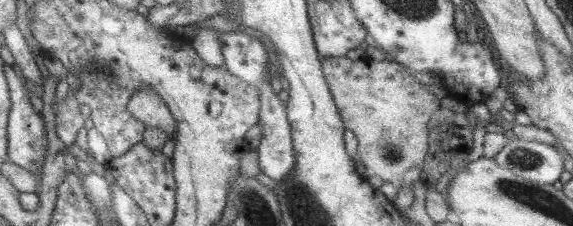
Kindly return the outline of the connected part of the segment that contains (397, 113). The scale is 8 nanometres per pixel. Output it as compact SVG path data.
M322 57L323 75L329 84L333 99L344 121L345 127L354 132L359 145L358 154L365 168L372 170L372 174L380 176L385 182L398 188L413 188L413 182L420 180L423 171L423 160L429 149L429 130L427 127L433 112L440 106L440 99L420 84L414 76L410 76L411 69L387 57L382 61L370 60L363 57L351 60L348 57Z

